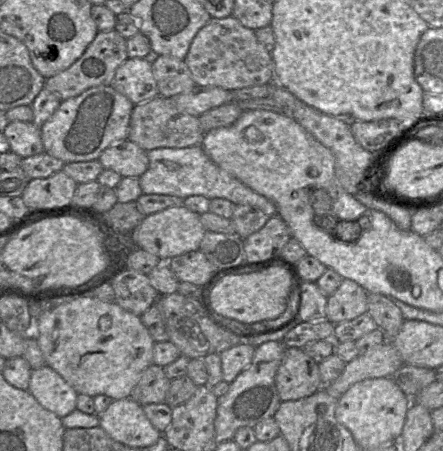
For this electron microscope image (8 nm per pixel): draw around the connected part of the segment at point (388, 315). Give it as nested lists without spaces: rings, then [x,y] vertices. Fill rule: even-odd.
[[[368,293],[367,313],[387,335],[387,339],[393,338],[405,321],[401,309],[392,298],[378,293]]]

